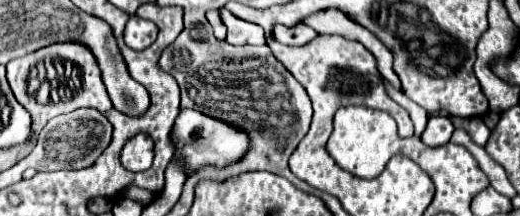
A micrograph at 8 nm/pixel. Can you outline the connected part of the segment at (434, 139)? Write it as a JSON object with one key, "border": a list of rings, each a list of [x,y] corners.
{"border":[[[435,117],[427,123],[421,139],[429,147],[439,147],[439,145],[449,143],[451,135],[453,135],[453,123],[445,117]]]}

